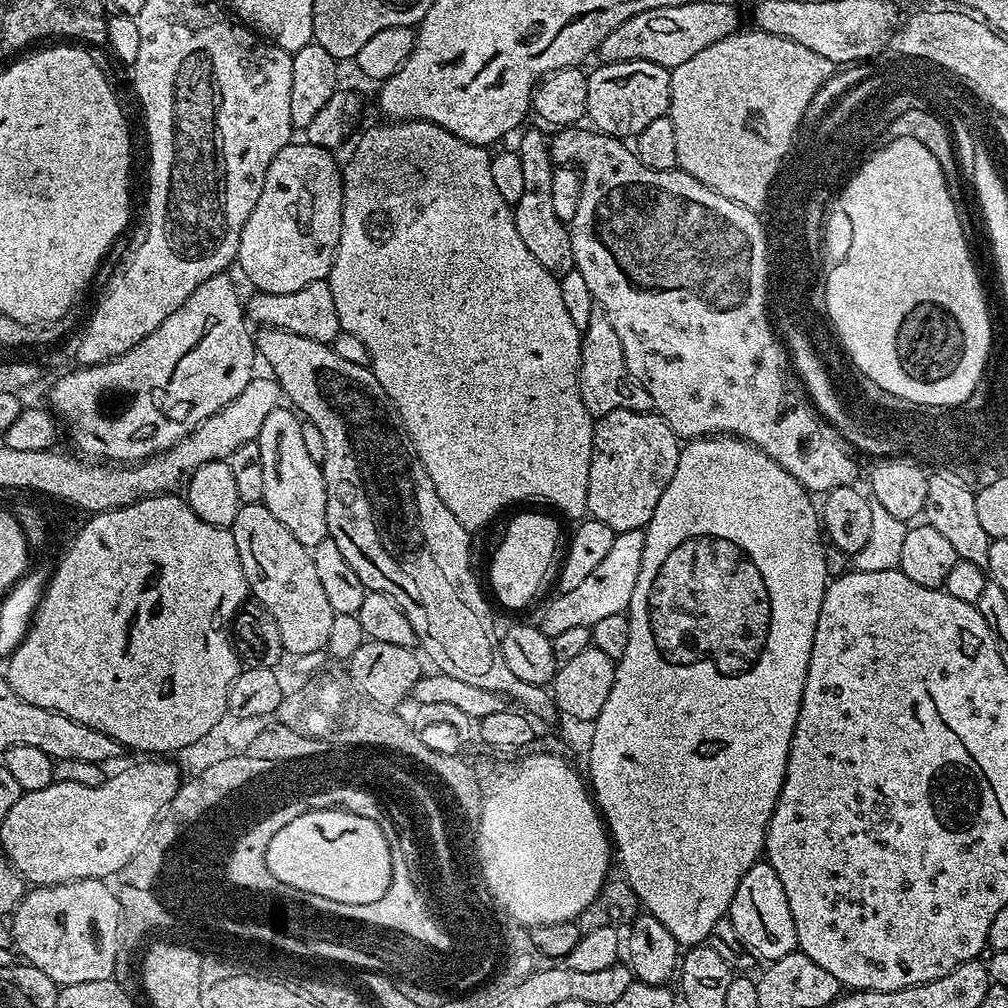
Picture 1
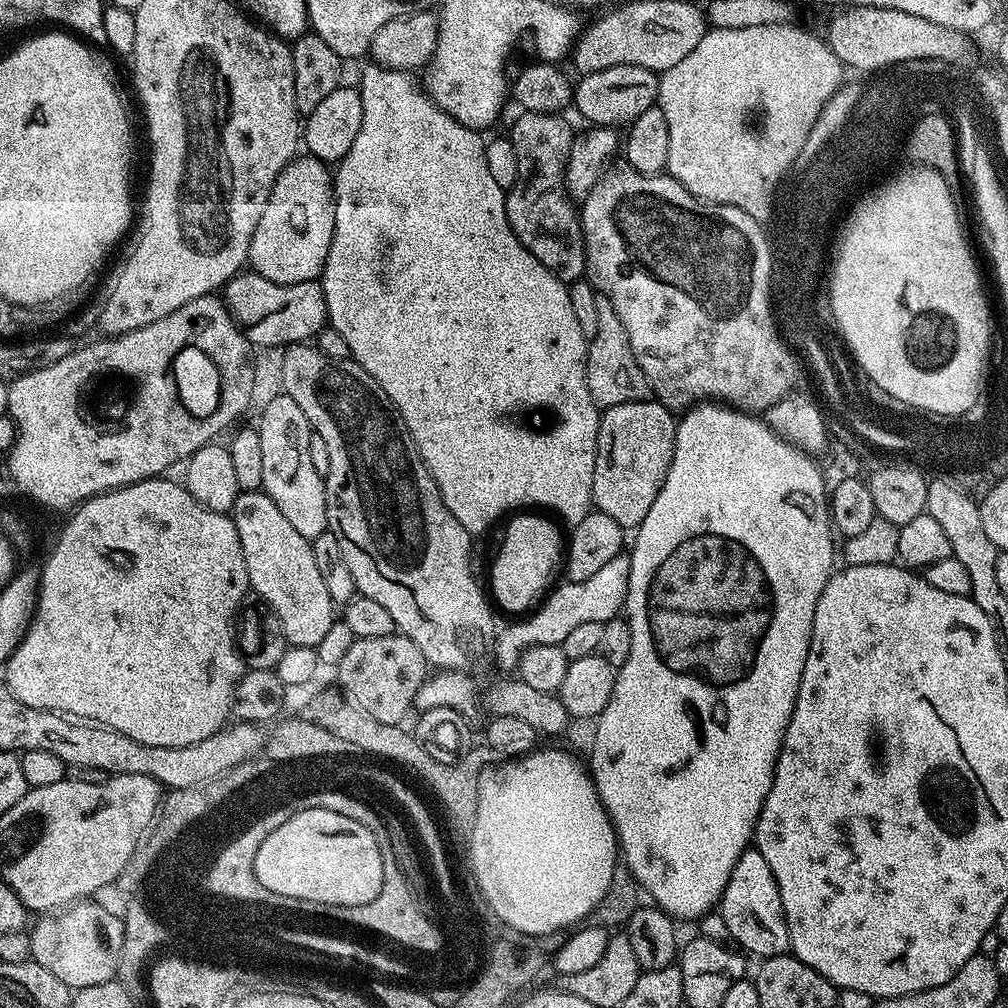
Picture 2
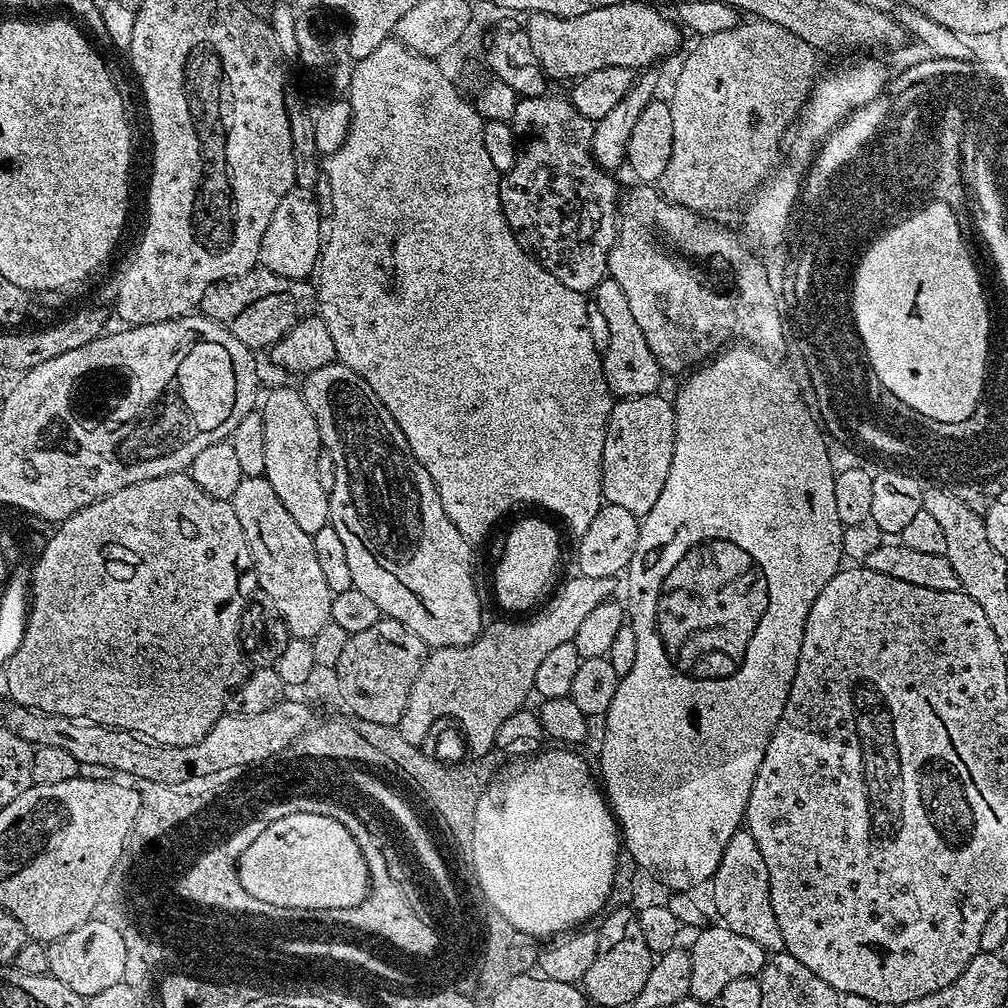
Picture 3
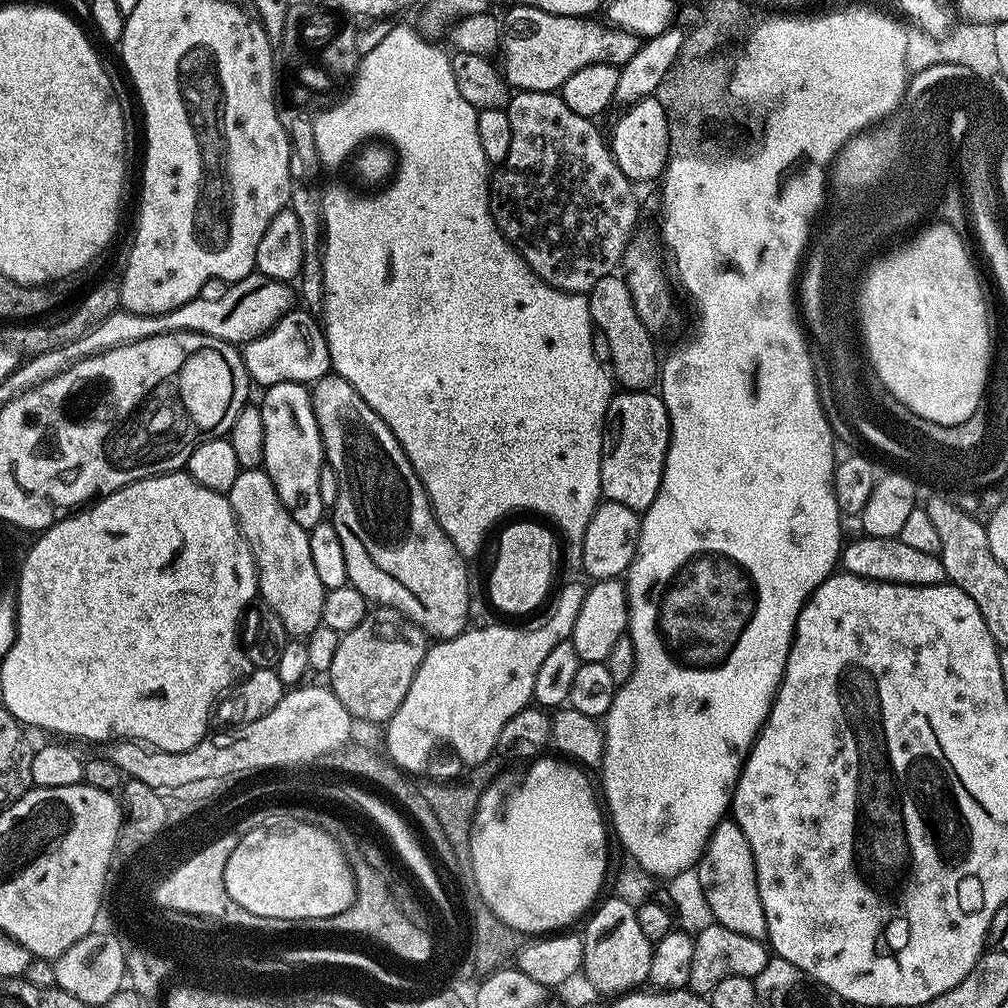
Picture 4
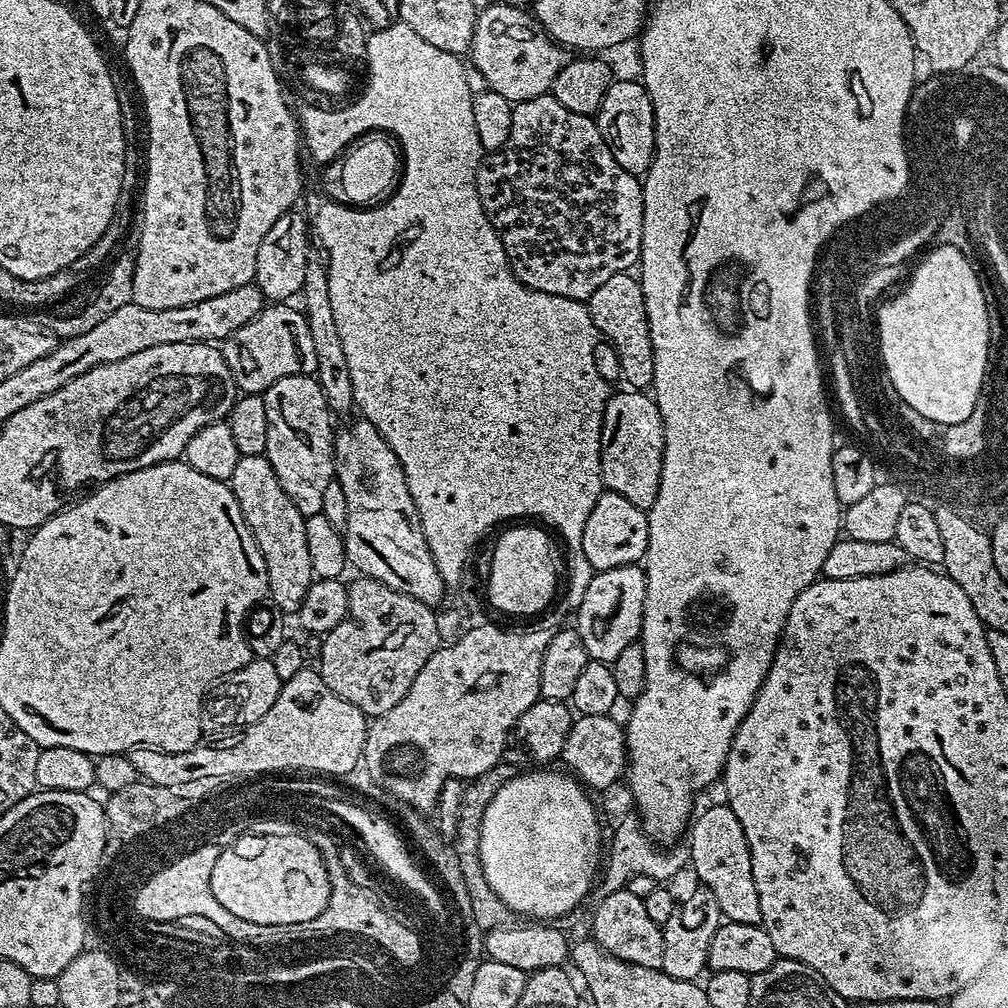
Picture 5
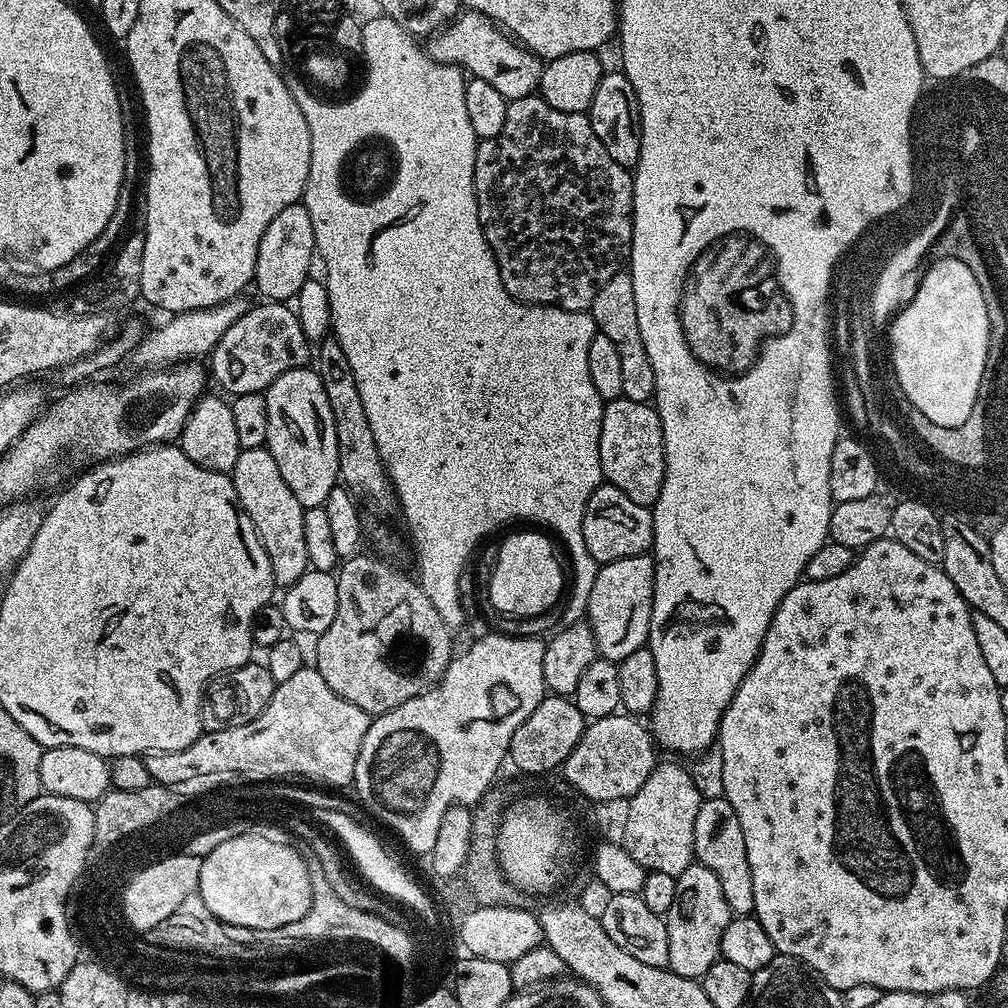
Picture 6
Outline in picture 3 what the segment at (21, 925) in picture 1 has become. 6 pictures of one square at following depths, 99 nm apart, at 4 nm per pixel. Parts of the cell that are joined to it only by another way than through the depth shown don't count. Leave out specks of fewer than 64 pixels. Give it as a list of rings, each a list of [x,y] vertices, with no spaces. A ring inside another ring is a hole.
[[[90,918],[68,934],[62,934],[62,938],[47,945],[47,950],[48,972],[58,982],[66,982],[74,994],[87,998],[122,981],[126,957],[123,935],[101,918]]]

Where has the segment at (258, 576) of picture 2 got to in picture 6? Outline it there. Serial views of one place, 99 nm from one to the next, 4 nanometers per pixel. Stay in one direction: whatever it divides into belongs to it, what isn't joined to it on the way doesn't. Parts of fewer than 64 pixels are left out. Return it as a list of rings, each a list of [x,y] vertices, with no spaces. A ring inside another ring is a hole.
[[[267,447],[241,448],[238,462],[234,462],[230,475],[234,482],[234,490],[238,490],[238,502],[242,506],[242,510],[246,510],[246,514],[270,558],[273,581],[281,586],[298,582],[298,578],[302,578],[302,574],[309,571],[310,568],[306,554],[306,534],[302,531],[305,508],[300,505],[298,498],[294,498],[290,486],[286,486],[286,478],[282,478],[281,472],[278,471],[278,462],[274,462],[274,454],[270,454]]]

